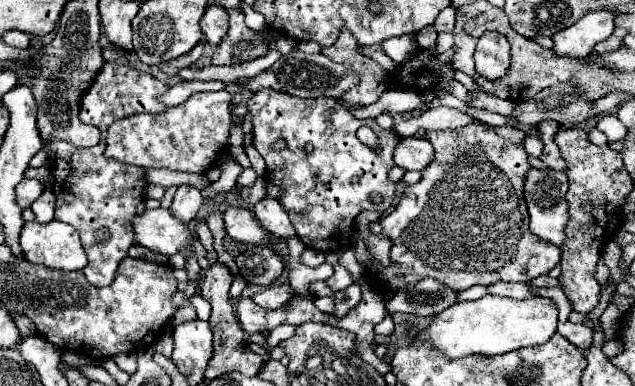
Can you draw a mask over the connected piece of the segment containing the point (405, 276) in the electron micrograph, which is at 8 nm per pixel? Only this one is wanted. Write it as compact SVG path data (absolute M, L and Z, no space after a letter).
M482 123L462 127L460 131L428 131L428 139L436 151L434 163L422 171L420 183L406 187L398 207L370 227L374 233L384 233L394 243L390 251L392 265L372 273L374 283L396 293L404 285L434 277L454 291L464 291L472 285L492 285L496 281L530 283L534 277L550 273L560 263L560 249L538 239L528 229L522 185L530 163L524 145L502 139Z

